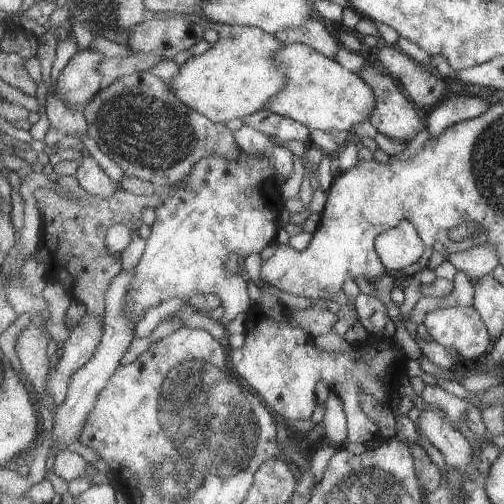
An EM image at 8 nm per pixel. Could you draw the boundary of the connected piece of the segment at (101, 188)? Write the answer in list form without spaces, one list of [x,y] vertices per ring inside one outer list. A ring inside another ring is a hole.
[[[92,157],[84,158],[80,167],[73,168],[73,175],[80,186],[89,194],[107,198],[117,192],[118,183],[111,180],[105,170]]]

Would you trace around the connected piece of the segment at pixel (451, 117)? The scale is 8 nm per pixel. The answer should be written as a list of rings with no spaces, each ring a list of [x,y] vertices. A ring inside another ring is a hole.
[[[448,96],[430,113],[426,128],[430,137],[443,135],[455,124],[487,113],[493,105],[477,96]]]

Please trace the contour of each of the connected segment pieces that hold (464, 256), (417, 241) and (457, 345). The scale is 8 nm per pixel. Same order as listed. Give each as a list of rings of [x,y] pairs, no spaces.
[[[477,246],[461,253],[448,253],[446,260],[459,271],[465,272],[471,281],[489,275],[500,264],[496,247]]]
[[[404,219],[397,227],[378,237],[376,252],[386,269],[401,272],[423,257],[426,245],[417,228]]]
[[[460,305],[457,307],[438,307],[425,315],[422,324],[432,341],[454,349],[464,360],[480,361],[493,346],[486,322],[483,321],[481,314],[474,307]]]

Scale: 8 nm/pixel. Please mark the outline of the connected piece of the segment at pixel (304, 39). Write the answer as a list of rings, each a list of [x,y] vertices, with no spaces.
[[[318,15],[315,17],[311,16],[311,19],[309,19],[309,22],[305,26],[285,29],[276,32],[274,35],[278,36],[284,45],[289,46],[289,44],[303,43],[331,58],[335,58],[337,52],[339,52],[339,42],[325,28],[324,21]]]

